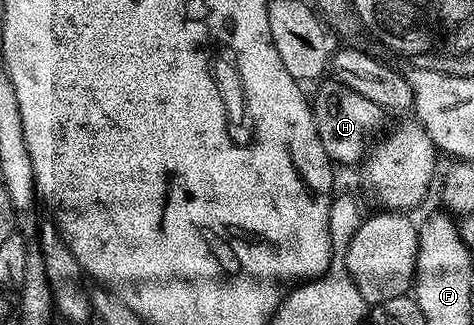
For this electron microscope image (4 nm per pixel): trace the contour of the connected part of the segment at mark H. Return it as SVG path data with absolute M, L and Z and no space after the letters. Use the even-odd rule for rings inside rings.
M337 80L323 81L318 95L313 95L314 123L316 132L320 136L320 144L324 144L324 152L329 156L331 163L342 166L354 166L365 159L372 146L374 133L382 126L384 111L372 100L352 92Z

